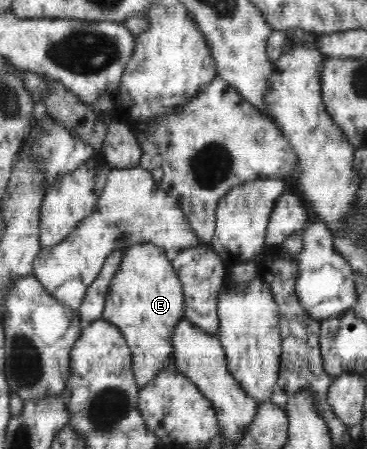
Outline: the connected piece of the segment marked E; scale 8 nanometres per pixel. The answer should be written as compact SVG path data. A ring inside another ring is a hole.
M137 244L122 250L118 273L111 279L102 318L117 326L133 356L133 374L137 387L143 389L171 363L171 339L175 325L184 318L185 298L182 283L173 270L172 256L163 248Z

